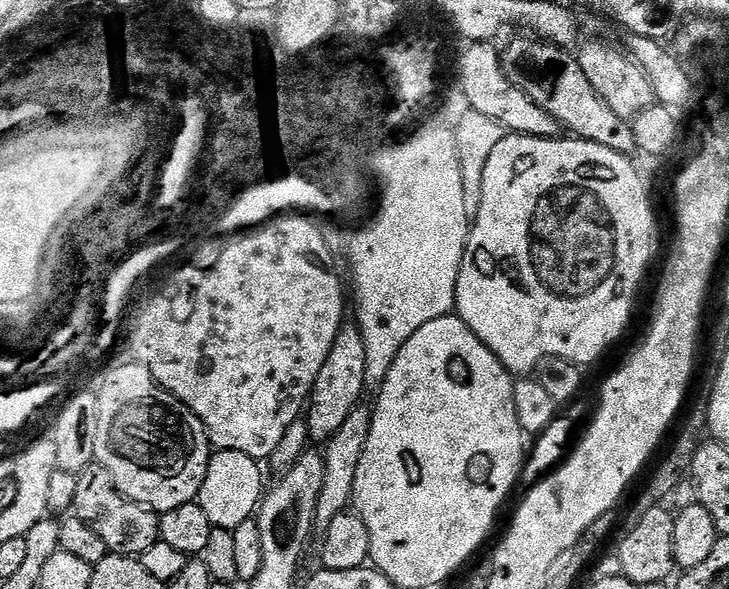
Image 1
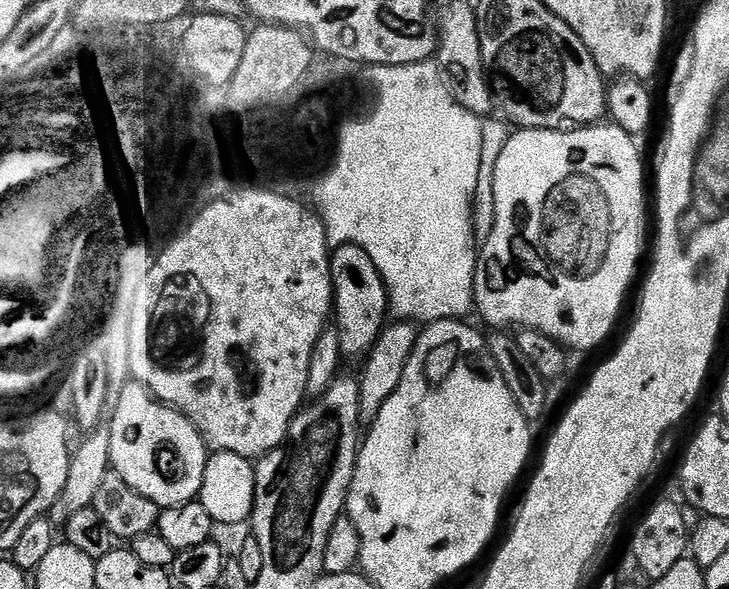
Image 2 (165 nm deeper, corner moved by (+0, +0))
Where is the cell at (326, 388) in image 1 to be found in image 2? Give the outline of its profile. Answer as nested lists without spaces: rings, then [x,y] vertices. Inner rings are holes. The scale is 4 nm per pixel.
[[[338,244],[331,249],[330,255],[330,274],[334,289],[334,326],[342,342],[342,354],[345,358],[367,357],[368,351],[384,331],[390,316],[388,288],[382,282],[382,274],[378,274],[378,266],[374,266],[374,258],[370,258],[370,254],[362,250],[362,246]]]

